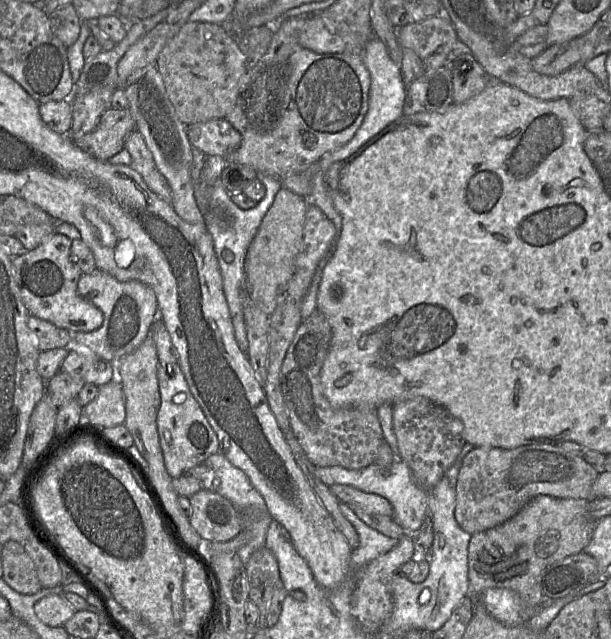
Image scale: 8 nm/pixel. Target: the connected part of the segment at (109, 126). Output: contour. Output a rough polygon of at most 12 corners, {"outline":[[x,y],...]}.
{"outline":[[108,109],[91,132],[72,140],[108,161],[135,130],[128,110]]}

